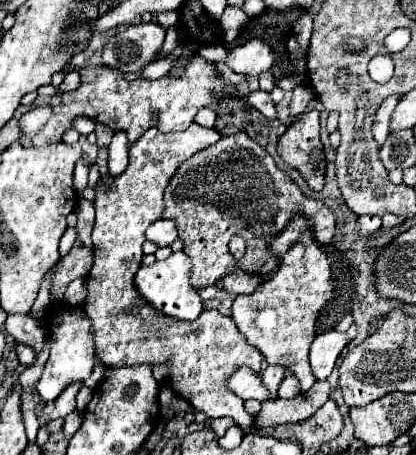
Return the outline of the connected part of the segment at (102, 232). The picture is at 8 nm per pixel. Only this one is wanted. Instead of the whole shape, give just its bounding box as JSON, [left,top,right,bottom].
[84,122,264,430]

